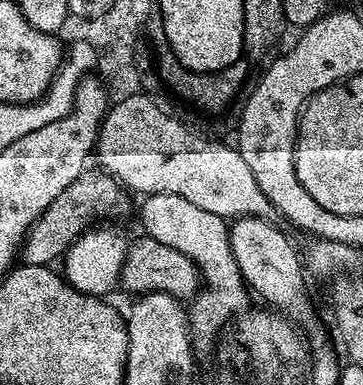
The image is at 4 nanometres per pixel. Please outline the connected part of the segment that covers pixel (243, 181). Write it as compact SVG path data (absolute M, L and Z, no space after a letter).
M146 92L133 95L124 102L117 102L108 108L106 117L99 126L97 142L98 156L103 156L102 172L115 178L124 189L138 195L181 195L189 199L204 211L210 211L224 219L236 217L260 217L262 221L271 221L276 216L273 203L265 199L249 163L240 155L234 144L222 145L219 141L210 141L191 129L186 129L175 117L170 117Z

